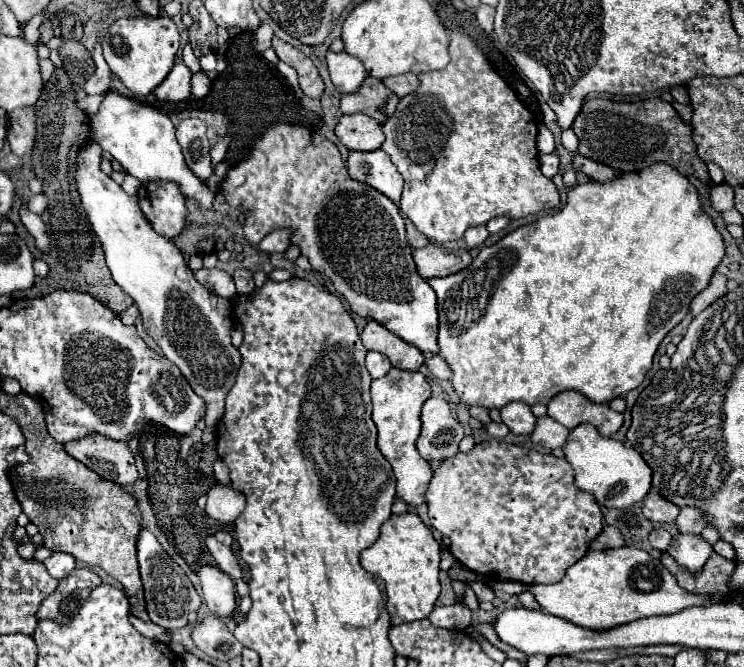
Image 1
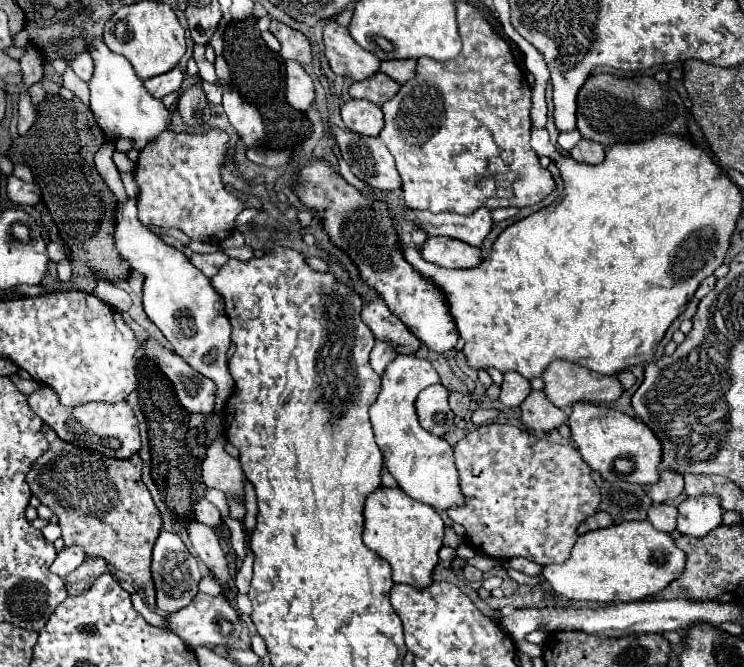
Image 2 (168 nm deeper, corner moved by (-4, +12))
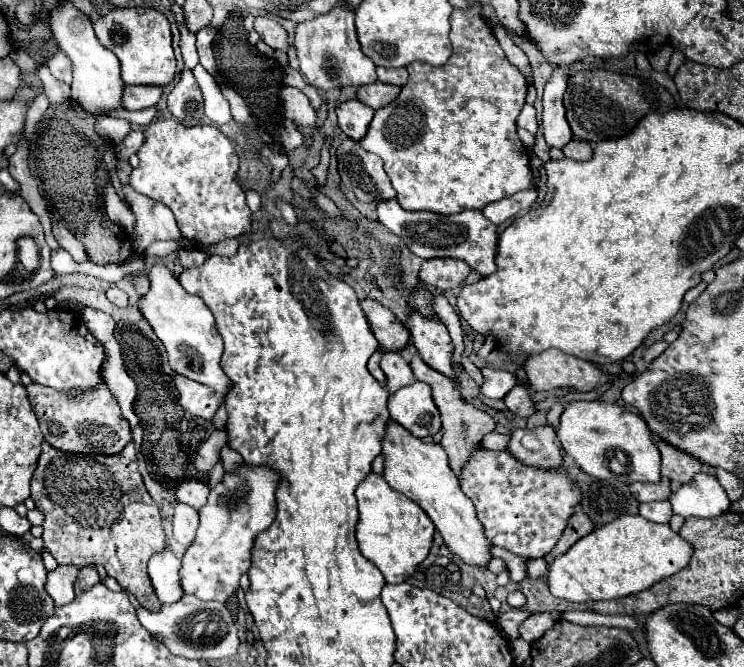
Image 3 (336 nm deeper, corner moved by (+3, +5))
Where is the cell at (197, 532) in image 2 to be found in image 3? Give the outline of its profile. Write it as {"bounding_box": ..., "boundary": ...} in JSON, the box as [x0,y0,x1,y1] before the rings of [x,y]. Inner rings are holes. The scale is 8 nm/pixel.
{"bounding_box":[174,503,198,547],"boundary":[[[176,503],[174,511],[174,537],[182,547],[190,547],[194,543],[198,529],[198,513],[184,503]]]}

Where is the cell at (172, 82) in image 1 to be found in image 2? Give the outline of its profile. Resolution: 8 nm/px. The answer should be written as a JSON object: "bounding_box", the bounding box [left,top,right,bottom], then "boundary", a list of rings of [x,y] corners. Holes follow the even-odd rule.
{"bounding_box":[145,66,183,100],"boundary":[[[177,66],[173,70],[165,72],[165,74],[159,74],[159,76],[153,76],[149,80],[145,80],[145,88],[147,88],[147,92],[151,92],[151,96],[161,100],[165,94],[177,92],[181,88],[181,82],[183,82],[183,72]]]}

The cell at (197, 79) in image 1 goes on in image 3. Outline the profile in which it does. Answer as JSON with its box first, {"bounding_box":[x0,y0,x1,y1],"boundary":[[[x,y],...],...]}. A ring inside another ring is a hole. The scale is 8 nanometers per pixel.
{"bounding_box":[176,7,198,69],"boundary":[[[176,7],[176,21],[180,25],[180,33],[182,33],[182,39],[180,39],[180,49],[182,49],[182,57],[184,57],[184,63],[188,69],[196,67],[198,65],[198,53],[196,53],[196,37],[192,33],[188,33],[184,29],[184,17],[182,17],[182,9]]]}

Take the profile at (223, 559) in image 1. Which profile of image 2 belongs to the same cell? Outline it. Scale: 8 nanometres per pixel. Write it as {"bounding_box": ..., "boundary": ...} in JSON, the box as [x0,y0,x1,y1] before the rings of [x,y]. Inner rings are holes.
{"bounding_box":[193,498,221,528],"boundary":[[[201,498],[201,500],[197,500],[193,504],[193,514],[195,514],[195,518],[199,522],[203,522],[203,524],[207,524],[211,528],[221,526],[221,514],[219,514],[219,510],[209,500],[205,500],[205,498]]]}

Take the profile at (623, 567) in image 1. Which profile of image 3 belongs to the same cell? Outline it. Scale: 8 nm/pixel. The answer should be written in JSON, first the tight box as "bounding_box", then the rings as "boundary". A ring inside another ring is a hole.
{"bounding_box":[548,515,692,603],"boundary":[[[622,515],[620,519],[594,529],[564,555],[548,563],[548,587],[554,597],[572,603],[610,601],[650,589],[654,583],[684,569],[690,557],[692,547],[688,547],[670,525],[648,523],[646,519],[640,519],[640,515]]]}

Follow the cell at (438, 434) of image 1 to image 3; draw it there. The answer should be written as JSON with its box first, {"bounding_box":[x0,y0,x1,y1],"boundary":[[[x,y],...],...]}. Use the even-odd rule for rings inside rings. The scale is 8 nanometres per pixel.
{"bounding_box":[388,381,440,439],"boundary":[[[422,381],[402,387],[388,399],[388,411],[394,421],[406,427],[414,437],[428,439],[440,431],[440,415],[432,401],[430,387]]]}

